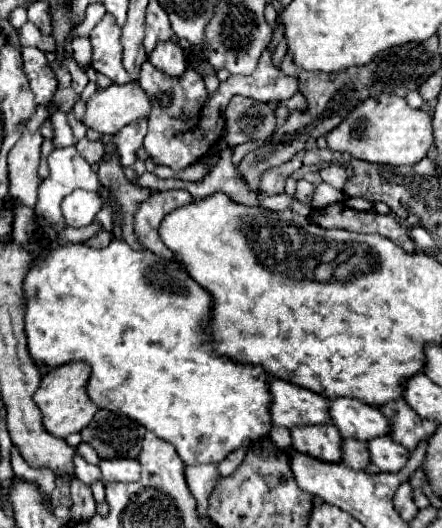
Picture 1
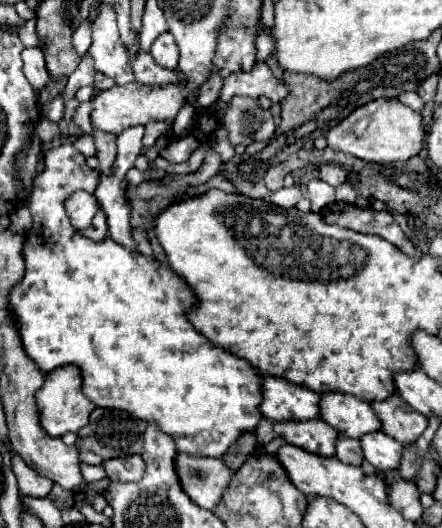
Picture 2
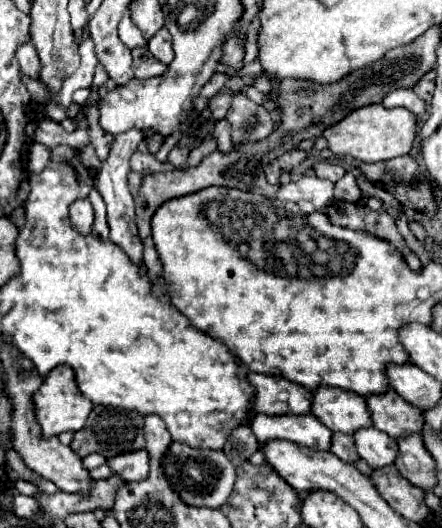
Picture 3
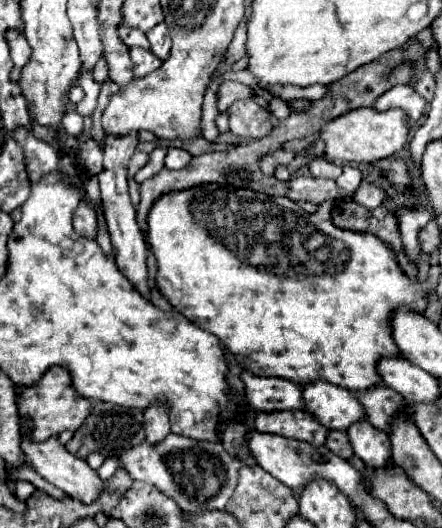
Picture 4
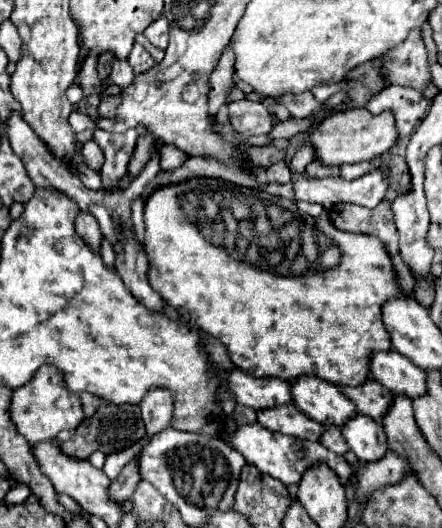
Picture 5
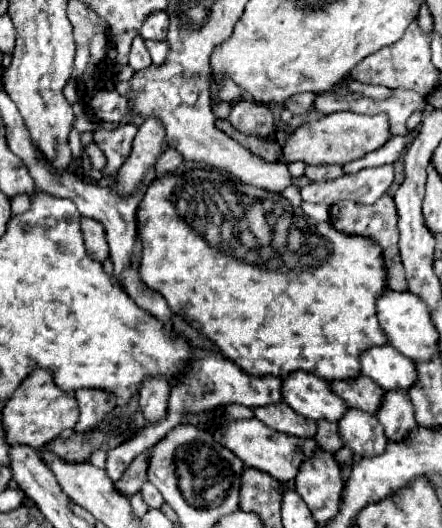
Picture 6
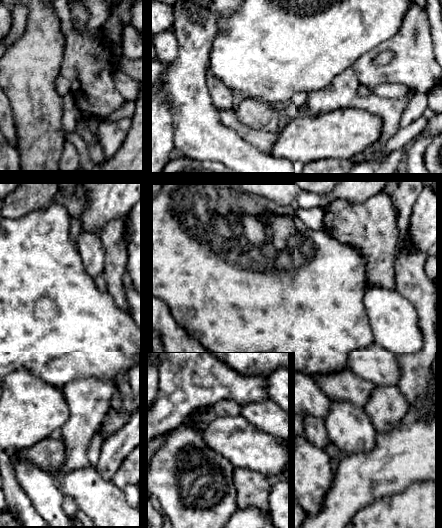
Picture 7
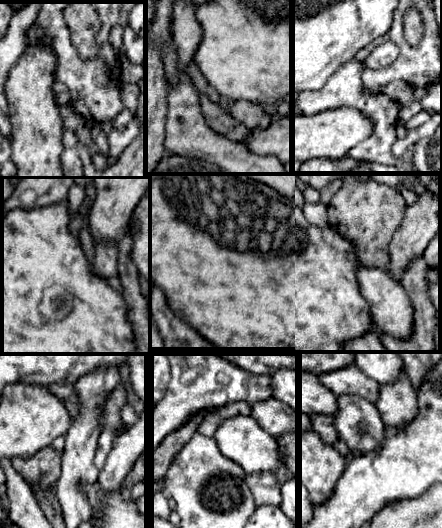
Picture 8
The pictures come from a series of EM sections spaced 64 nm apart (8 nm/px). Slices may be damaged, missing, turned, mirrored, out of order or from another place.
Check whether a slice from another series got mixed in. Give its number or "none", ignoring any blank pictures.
none

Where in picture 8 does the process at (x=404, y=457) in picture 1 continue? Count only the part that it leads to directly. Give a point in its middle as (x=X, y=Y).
(x=358, y=422)

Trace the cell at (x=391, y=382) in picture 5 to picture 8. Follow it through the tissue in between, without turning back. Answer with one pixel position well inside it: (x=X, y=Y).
(x=379, y=359)

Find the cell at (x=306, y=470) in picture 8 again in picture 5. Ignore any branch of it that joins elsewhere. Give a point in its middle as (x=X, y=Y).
(x=321, y=491)

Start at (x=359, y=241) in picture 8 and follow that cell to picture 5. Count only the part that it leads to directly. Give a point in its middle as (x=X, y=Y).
(x=380, y=222)

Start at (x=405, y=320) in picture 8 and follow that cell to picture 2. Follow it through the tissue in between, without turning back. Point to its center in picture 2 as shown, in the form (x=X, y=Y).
(x=435, y=357)

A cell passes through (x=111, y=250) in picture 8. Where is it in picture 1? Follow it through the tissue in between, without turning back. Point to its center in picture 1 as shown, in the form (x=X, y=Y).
(x=79, y=208)

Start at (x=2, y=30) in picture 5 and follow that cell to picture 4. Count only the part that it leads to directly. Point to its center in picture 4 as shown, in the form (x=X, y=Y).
(x=19, y=52)

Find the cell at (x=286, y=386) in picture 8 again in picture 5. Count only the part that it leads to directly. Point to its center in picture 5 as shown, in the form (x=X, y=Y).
(x=317, y=398)

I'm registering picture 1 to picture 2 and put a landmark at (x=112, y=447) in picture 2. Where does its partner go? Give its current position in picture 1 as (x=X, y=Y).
(x=112, y=447)

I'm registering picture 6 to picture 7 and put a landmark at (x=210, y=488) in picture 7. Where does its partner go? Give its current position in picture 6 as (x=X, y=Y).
(x=217, y=487)

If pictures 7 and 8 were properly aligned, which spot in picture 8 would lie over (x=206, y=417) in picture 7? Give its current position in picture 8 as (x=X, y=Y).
(x=219, y=419)

